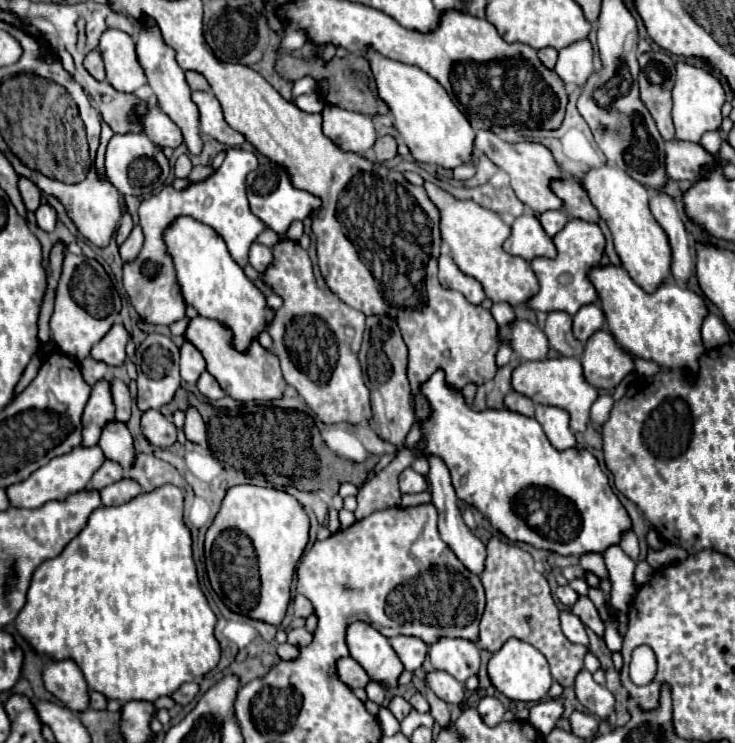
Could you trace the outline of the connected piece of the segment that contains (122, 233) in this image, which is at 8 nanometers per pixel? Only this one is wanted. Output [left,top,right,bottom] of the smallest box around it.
[116,197,134,245]

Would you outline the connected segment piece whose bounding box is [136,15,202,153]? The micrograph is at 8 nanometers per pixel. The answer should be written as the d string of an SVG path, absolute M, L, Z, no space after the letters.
M142 15L140 19L136 19L136 27L138 27L136 57L148 79L152 93L156 95L156 99L160 103L160 109L180 127L180 131L184 135L184 143L188 145L190 153L200 153L202 151L202 139L200 139L200 129L198 129L200 115L198 115L198 107L190 99L190 87L184 79L184 69L176 61L176 51L164 43L158 25L150 17Z

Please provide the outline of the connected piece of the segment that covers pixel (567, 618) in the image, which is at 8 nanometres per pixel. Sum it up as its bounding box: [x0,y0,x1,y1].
[560,611,588,645]

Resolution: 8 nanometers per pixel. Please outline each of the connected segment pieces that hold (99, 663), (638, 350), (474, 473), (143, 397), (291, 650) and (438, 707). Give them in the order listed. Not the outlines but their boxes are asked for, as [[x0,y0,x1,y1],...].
[[16,485,220,703],[588,265,708,369],[422,371,632,557],[138,365,180,411],[276,643,300,661],[426,689,452,727]]

